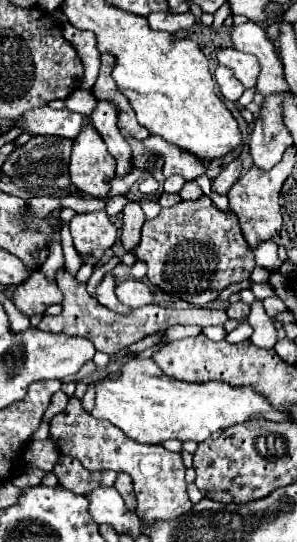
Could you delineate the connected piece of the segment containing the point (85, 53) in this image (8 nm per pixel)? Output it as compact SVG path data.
M69 24L63 26L63 38L77 50L83 66L85 66L85 76L83 76L83 90L91 90L95 80L97 80L97 72L99 72L99 58L101 54L95 48L95 34L87 32L87 30L77 30L71 28Z

